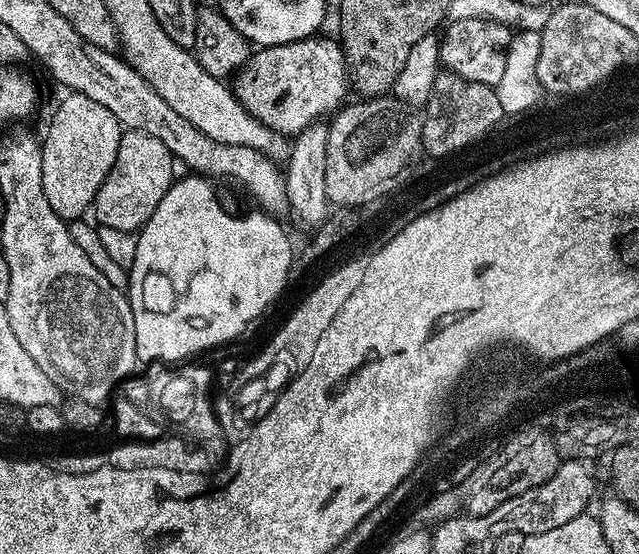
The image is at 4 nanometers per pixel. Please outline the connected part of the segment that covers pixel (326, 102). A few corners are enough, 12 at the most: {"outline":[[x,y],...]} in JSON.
{"outline":[[337,38],[253,52],[236,94],[283,137],[343,106]]}

